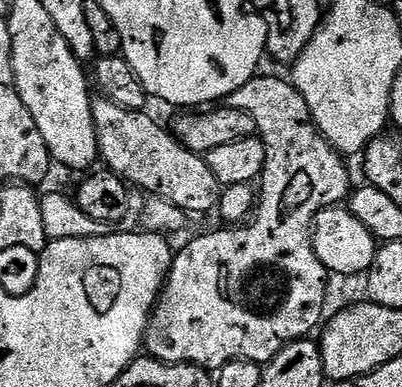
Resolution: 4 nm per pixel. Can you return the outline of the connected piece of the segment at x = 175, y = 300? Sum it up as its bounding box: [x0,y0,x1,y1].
[144,75,350,371]

